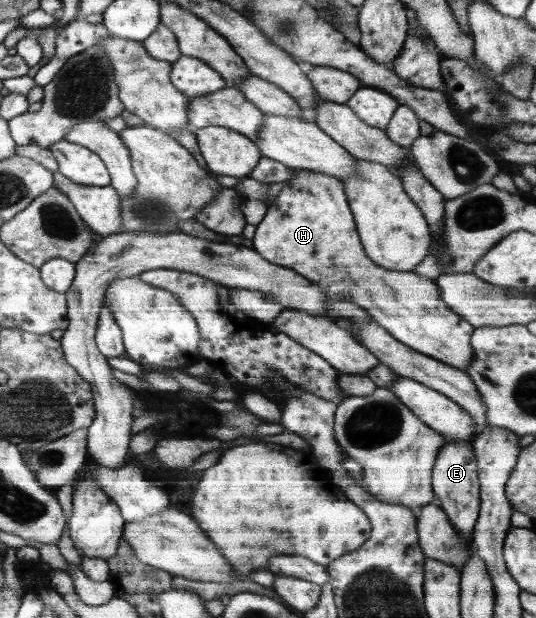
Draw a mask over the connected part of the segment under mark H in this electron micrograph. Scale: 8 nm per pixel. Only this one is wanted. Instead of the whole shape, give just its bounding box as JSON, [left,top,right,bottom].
[251,169,476,371]

